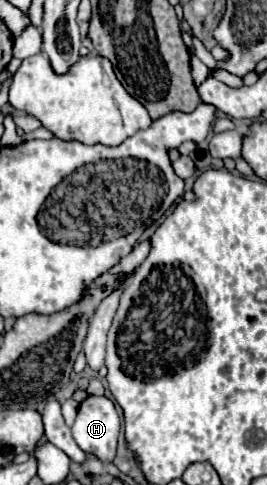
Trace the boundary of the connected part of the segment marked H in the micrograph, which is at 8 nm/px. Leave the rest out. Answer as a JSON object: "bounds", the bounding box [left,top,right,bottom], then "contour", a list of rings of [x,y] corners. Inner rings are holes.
{"bounds":[72,397,120,463],"contour":[[[88,397],[80,403],[72,437],[84,453],[96,455],[102,463],[110,463],[116,455],[118,433],[120,417],[110,399]]]}

